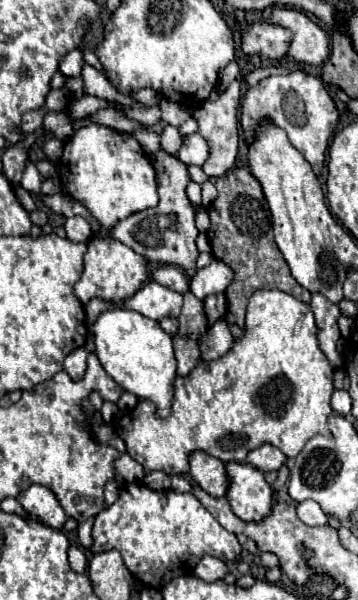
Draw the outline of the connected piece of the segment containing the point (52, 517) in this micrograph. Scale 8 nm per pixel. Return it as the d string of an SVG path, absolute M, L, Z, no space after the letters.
M32 484L28 490L18 494L16 500L22 504L22 508L28 512L28 516L38 518L40 522L44 522L56 530L60 530L64 526L64 522L68 520L64 508L56 500L56 494L48 486Z

